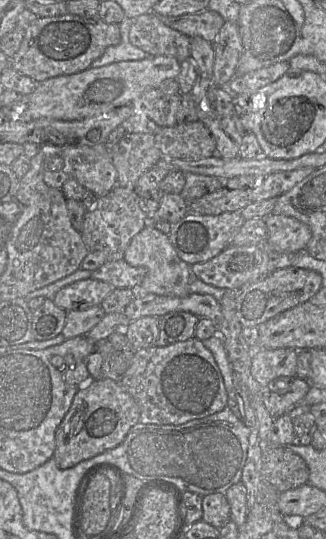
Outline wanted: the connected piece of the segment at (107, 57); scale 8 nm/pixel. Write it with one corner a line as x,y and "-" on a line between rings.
125,17
119,24
121,41
118,45
108,47
105,52
96,59
91,67
102,67
115,62
135,61
148,58
150,55
142,49
134,46
129,39
129,32
133,19

